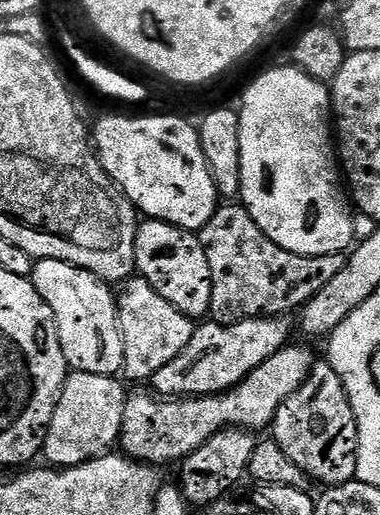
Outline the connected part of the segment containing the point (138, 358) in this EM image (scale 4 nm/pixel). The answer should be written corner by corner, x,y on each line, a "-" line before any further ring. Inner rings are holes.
130,277
120,284
116,301
117,323
123,337
124,378
152,380
163,365
171,365
171,361
175,361
175,357
187,349
195,330
194,320
179,313
171,301
163,301
163,297
151,289
148,281
140,277

